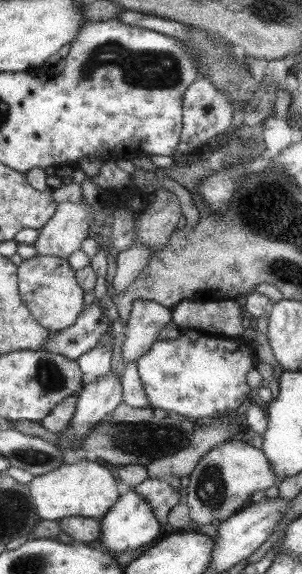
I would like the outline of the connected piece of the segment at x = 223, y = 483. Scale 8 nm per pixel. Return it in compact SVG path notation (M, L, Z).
M233 437L218 444L213 450L210 450L192 469L187 476L188 484L183 489L183 501L188 506L188 514L193 525L202 526L203 524L221 523L226 518L233 516L234 513L244 507L244 501L251 496L254 490L263 490L268 492L274 489L276 485L276 475L270 467L267 456L261 451L249 446L245 438Z

